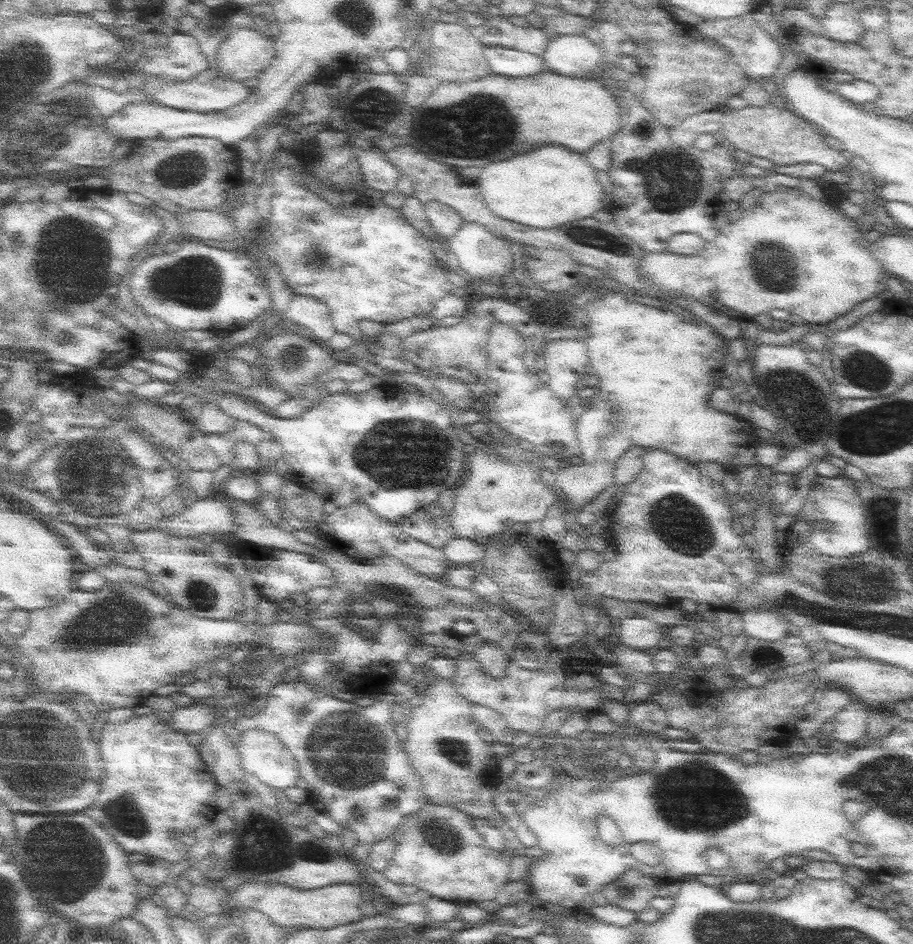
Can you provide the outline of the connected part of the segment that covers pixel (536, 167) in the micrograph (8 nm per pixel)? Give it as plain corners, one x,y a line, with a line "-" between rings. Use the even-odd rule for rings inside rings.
542,146
530,154
520,154
504,162
490,164
482,170
476,181
479,184
485,204
498,216
532,226
532,228
558,228
566,222
591,218
603,209
604,187
598,181
597,171
590,166
586,153
576,154
562,146

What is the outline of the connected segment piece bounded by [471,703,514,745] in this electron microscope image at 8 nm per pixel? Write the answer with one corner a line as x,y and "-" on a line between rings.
471,703
476,722
485,736
500,744
511,745
514,738
504,714
485,704

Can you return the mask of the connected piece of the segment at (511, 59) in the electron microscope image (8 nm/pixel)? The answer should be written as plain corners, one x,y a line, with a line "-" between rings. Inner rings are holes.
485,46
484,54
488,59
491,72
497,75
524,78
545,71
542,55
503,46

